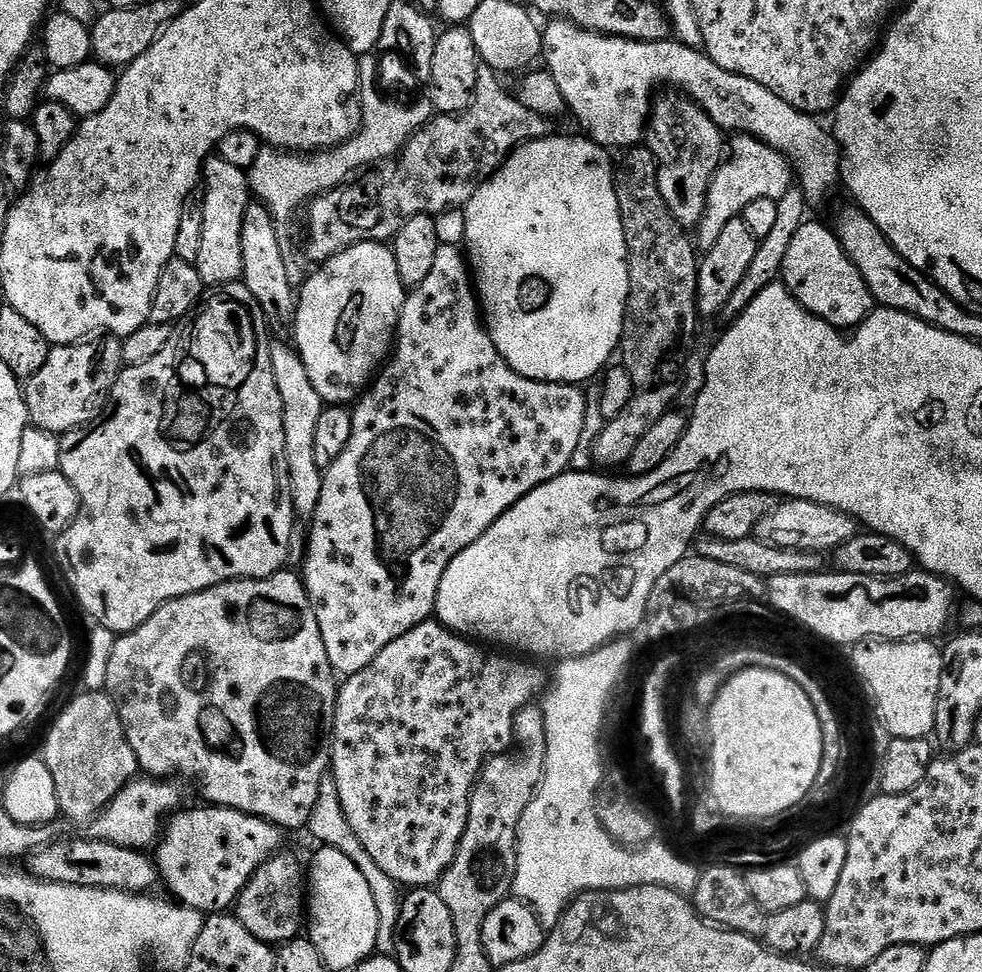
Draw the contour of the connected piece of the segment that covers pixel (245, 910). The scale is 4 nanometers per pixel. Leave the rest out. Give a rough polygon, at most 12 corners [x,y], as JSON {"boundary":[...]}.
{"boundary":[[281,850],[250,878],[234,915],[279,946],[306,924],[306,868]]}

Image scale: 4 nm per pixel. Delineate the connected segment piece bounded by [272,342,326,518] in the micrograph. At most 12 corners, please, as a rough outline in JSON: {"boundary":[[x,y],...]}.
{"boundary":[[291,343],[272,344],[290,498],[310,518],[324,472],[314,433],[326,407]]}

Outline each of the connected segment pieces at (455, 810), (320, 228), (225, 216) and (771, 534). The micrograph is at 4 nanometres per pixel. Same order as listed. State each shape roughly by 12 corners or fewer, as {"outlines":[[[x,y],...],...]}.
{"outlines":[[[429,618],[336,693],[342,814],[439,885],[542,669]],[[481,66],[468,109],[409,138],[364,209],[356,179],[311,201],[313,265],[463,209],[549,135]],[[209,156],[202,246],[209,289],[243,281],[247,171]],[[785,499],[758,522],[770,546],[832,554],[858,535],[853,516]]]}

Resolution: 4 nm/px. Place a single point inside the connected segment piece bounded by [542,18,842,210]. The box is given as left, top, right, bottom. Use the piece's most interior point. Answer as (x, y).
(609, 82)

